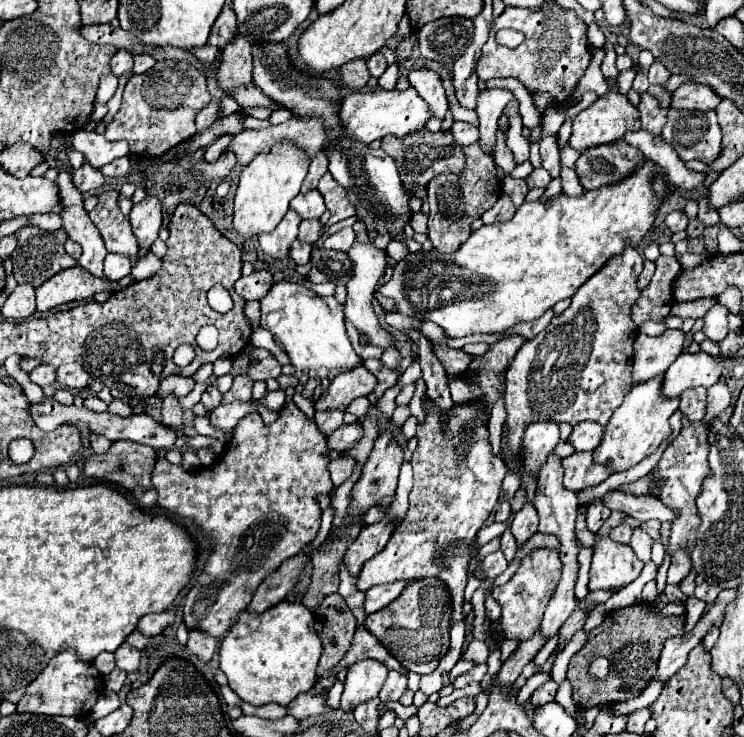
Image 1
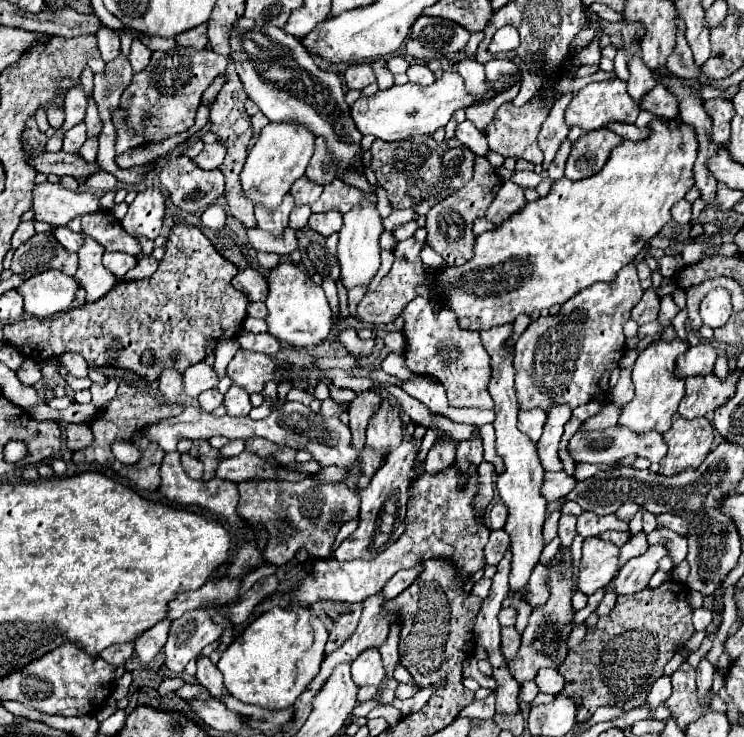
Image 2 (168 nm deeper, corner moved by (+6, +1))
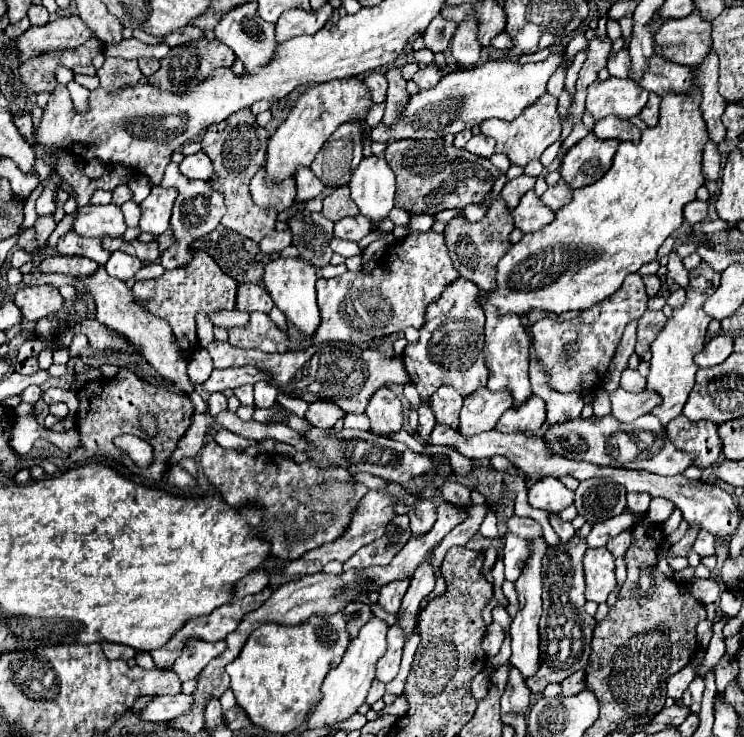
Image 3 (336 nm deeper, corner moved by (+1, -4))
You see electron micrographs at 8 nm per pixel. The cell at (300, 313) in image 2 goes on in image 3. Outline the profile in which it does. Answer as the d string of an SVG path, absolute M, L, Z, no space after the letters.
M279 257L277 261L267 263L265 273L263 273L263 283L265 283L265 289L269 291L271 299L283 311L287 321L305 337L315 335L315 331L321 323L321 311L317 305L315 281L317 281L315 267L311 267L311 263L307 263L301 257L289 257L289 259Z

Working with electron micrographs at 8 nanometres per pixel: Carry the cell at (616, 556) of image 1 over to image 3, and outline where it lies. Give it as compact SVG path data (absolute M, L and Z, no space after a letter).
M607 547L585 551L585 579L587 601L603 603L615 589L615 557Z

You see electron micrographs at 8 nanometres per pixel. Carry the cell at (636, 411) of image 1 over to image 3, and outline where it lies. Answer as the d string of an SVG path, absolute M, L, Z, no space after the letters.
M701 263L699 267L689 271L689 281L691 283L689 283L689 289L687 289L685 305L681 309L673 311L673 315L667 321L667 325L663 327L663 331L651 343L653 357L651 357L651 369L649 369L649 375L647 375L647 389L655 391L661 397L661 405L653 407L651 413L661 421L663 427L671 419L681 415L683 405L687 403L687 397L689 397L689 393L693 389L693 381L695 381L695 373L697 373L697 365L693 361L693 355L703 351L707 325L711 321L711 317L703 311L703 303L719 287L721 273L713 271L707 263Z

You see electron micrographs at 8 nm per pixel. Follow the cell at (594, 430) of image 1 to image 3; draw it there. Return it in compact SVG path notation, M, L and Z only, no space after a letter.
M621 387L611 391L611 405L613 405L613 417L619 423L631 423L637 417L651 411L651 407L659 405L659 395L651 391L641 393L627 393Z

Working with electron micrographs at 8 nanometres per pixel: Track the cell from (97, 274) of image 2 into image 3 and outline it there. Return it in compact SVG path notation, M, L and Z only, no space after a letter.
M101 265L93 275L85 277L85 279L76 279L74 277L60 273L25 273L21 285L31 287L31 285L51 284L57 288L65 285L75 285L75 287L83 287L85 293L89 293L95 299L95 317L99 323L119 331L121 335L125 335L127 339L131 339L143 353L143 357L157 369L157 373L171 381L173 385L177 385L183 393L193 393L195 385L191 383L189 375L187 375L187 359L181 355L179 345L175 345L175 337L171 333L171 327L167 321L153 317L151 313L145 311L145 307L139 307L139 303L135 303L135 299L131 299L131 291L129 287L121 281L115 279L111 275L107 275L105 267Z

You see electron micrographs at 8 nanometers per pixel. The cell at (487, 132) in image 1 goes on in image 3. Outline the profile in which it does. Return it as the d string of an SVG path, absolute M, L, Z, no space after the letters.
M469 17L467 21L459 23L459 31L451 43L451 53L459 61L463 69L473 69L479 63L481 45L477 41L477 19Z

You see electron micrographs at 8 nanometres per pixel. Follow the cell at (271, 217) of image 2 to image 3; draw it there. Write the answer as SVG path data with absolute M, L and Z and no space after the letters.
M263 169L251 179L251 197L263 209L277 209L277 213L283 213L295 203L295 195L293 179L287 179L283 187L267 187L263 183Z

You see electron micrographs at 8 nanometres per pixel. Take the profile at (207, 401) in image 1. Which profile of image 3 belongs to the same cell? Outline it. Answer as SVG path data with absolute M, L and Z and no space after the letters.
M213 393L207 399L207 405L209 405L209 413L211 415L217 415L217 413L221 413L221 411L227 409L227 397L223 393Z

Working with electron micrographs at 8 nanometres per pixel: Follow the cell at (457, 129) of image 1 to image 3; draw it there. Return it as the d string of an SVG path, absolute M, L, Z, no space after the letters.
M479 133L479 135L473 135L467 141L465 149L471 151L471 153L475 153L475 155L479 155L479 157L487 157L489 159L493 155L493 149L495 149L495 139L489 139L487 135Z

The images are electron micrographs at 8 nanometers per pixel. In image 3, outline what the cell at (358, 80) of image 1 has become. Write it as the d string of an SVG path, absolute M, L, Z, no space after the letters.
M369 73L369 75L367 75L363 81L365 81L365 85L367 85L369 93L371 93L371 99L373 99L375 103L385 101L387 79L385 79L385 75L383 75L383 73Z

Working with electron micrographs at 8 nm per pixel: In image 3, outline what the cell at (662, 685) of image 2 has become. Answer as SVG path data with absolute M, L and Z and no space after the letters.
M689 665L685 669L681 669L679 673L675 673L669 681L667 681L667 697L671 697L673 701L679 701L683 691L687 689L687 685L695 679L695 671L689 669Z

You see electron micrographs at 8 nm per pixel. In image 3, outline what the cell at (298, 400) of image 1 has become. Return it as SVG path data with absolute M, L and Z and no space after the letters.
M253 385L237 387L235 397L241 401L241 405L253 405Z

